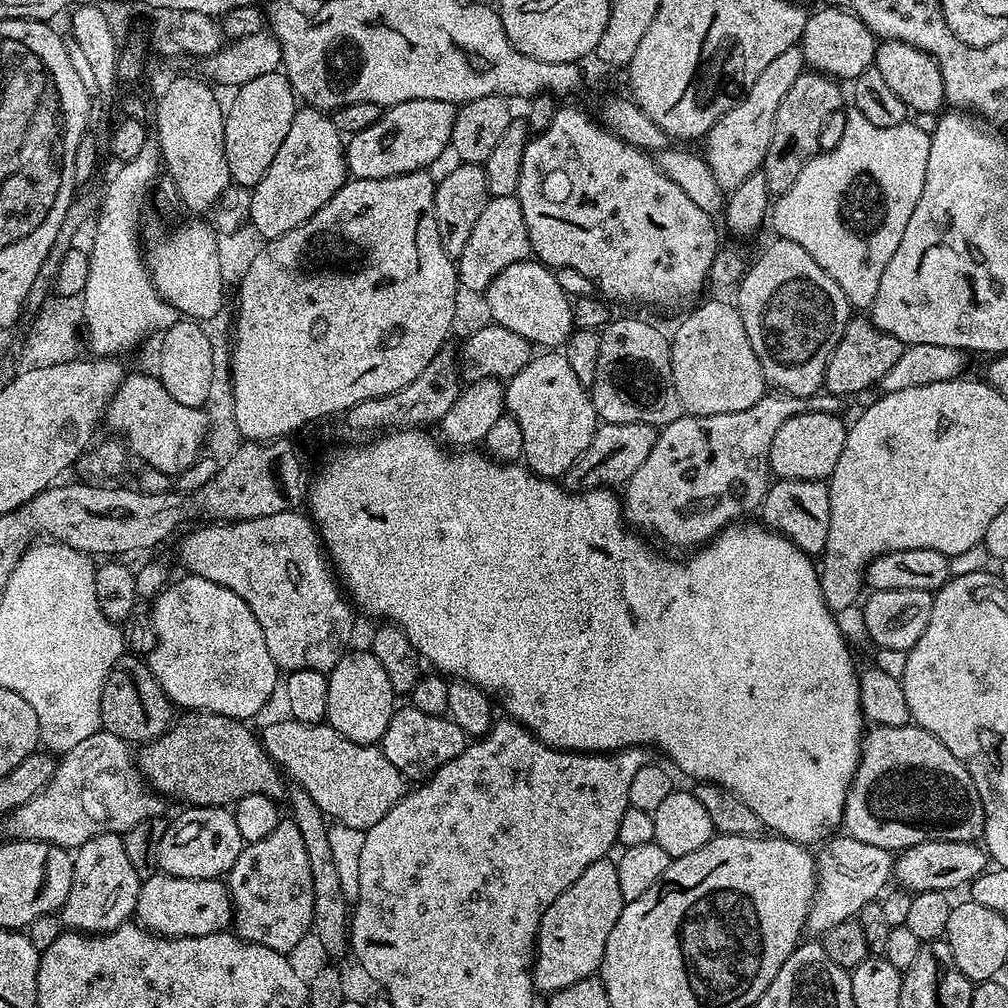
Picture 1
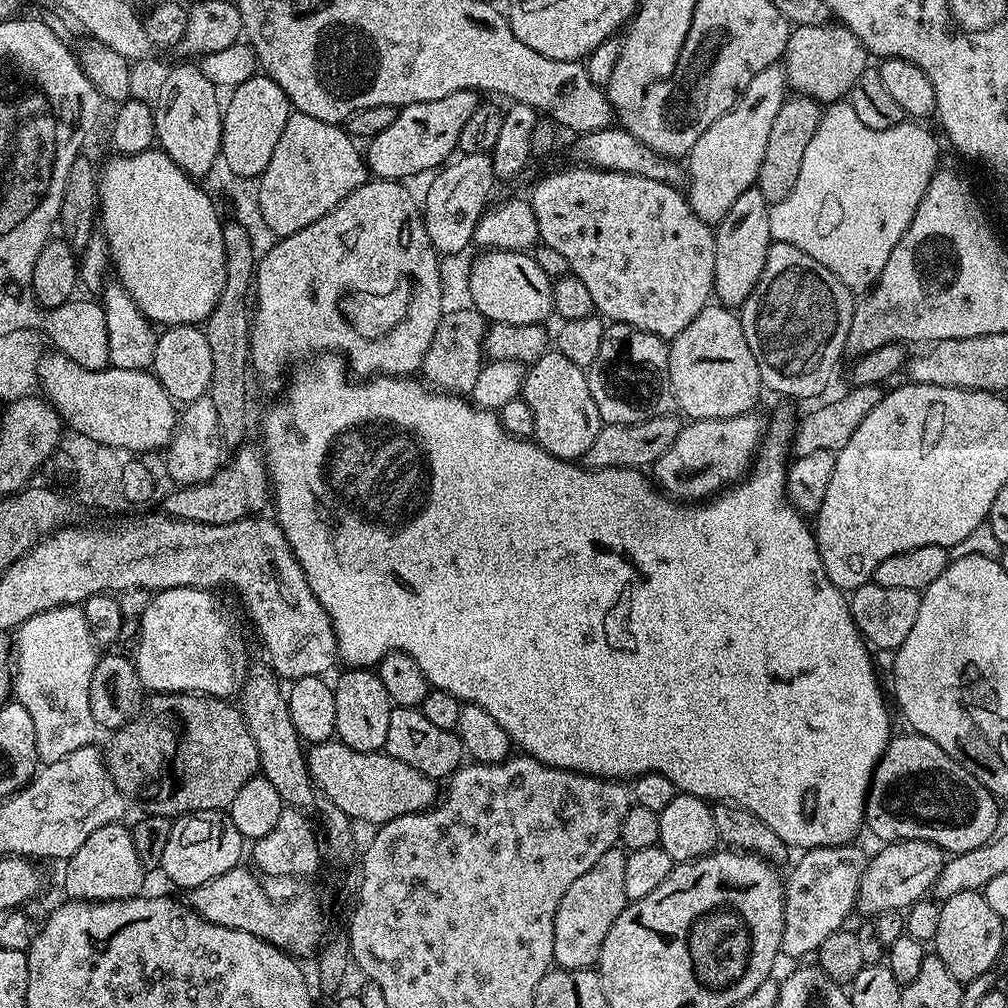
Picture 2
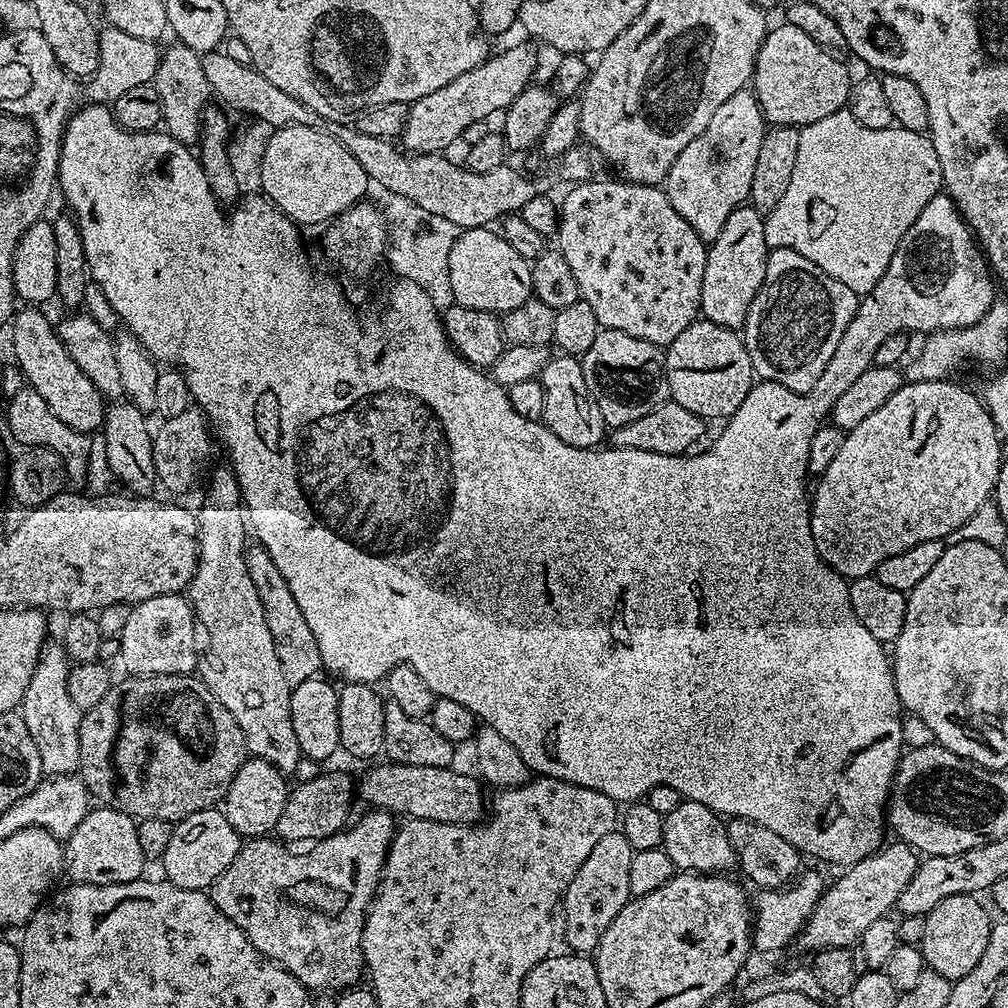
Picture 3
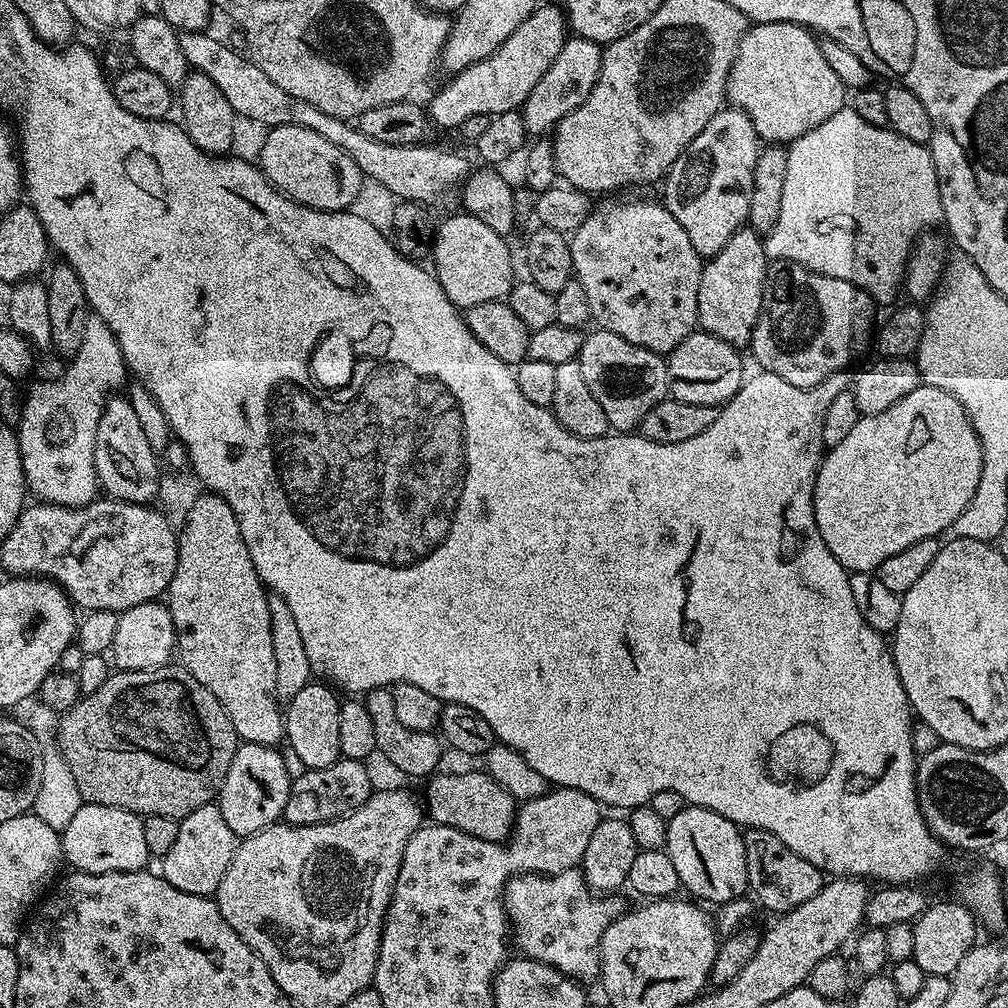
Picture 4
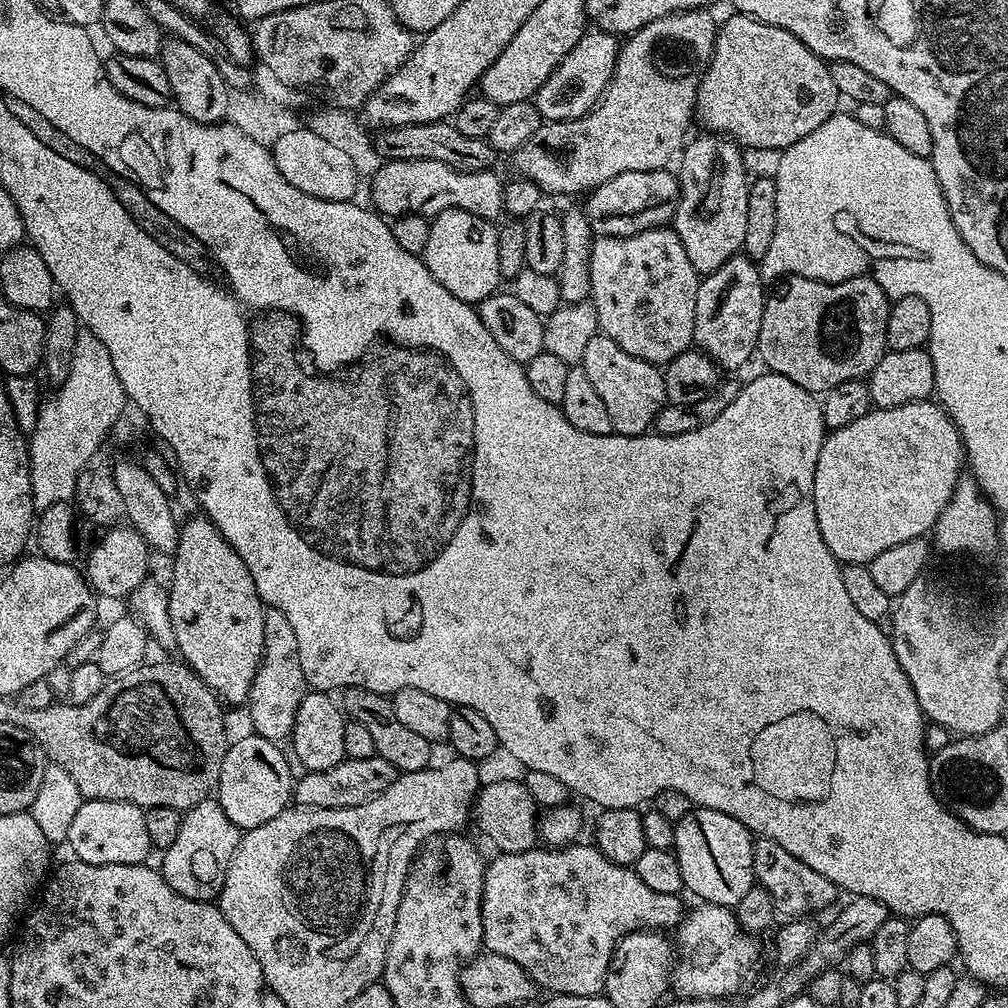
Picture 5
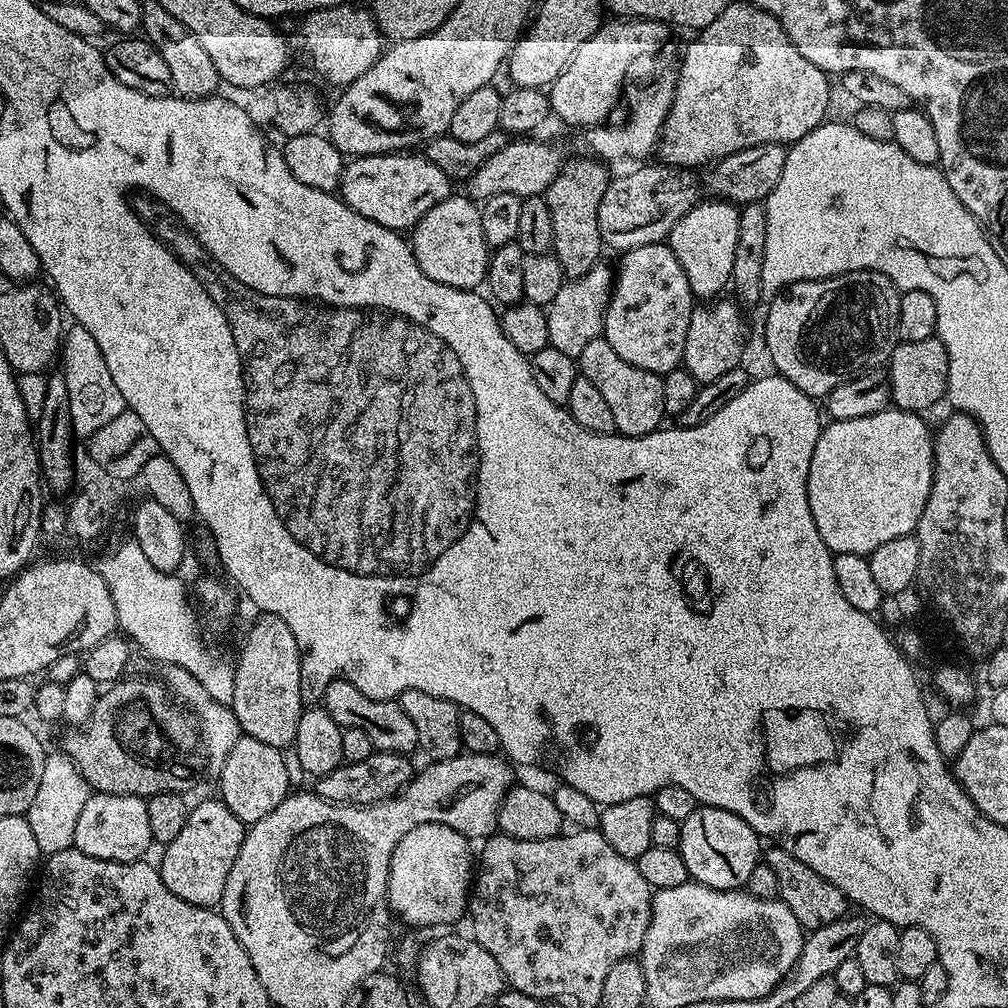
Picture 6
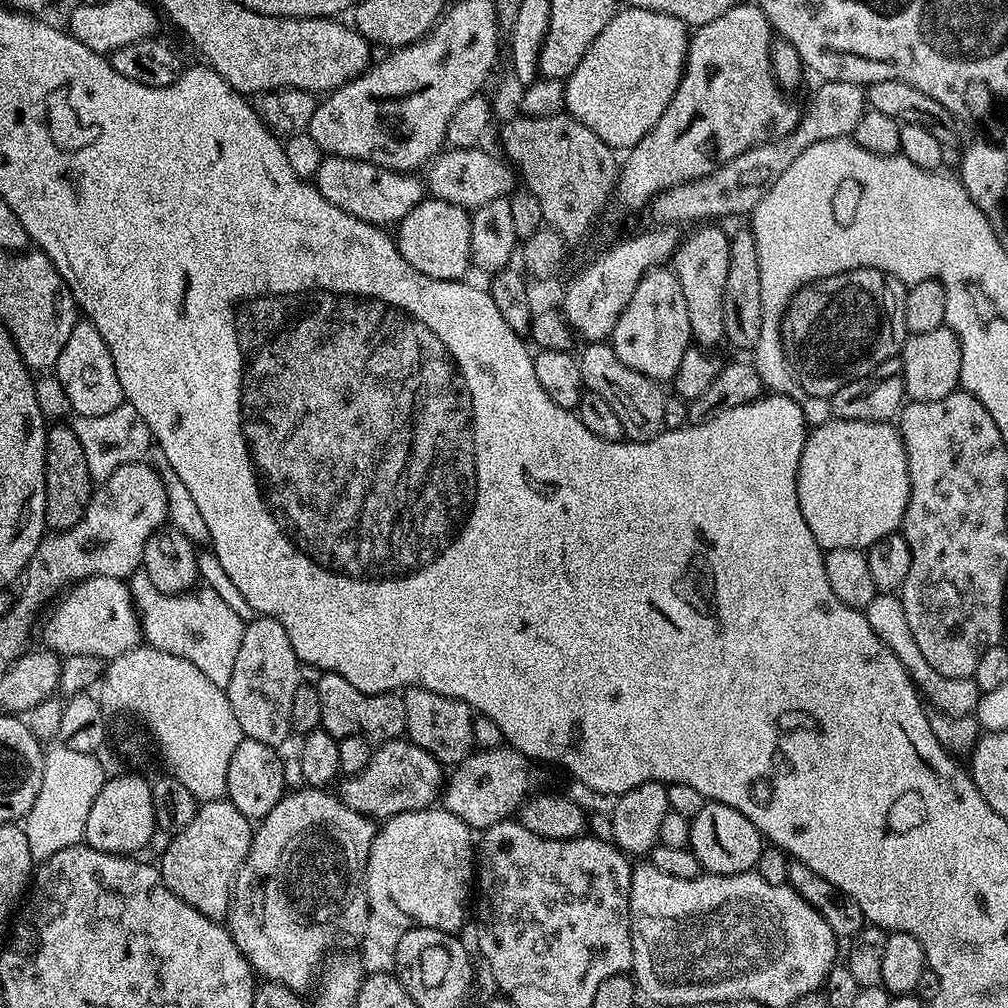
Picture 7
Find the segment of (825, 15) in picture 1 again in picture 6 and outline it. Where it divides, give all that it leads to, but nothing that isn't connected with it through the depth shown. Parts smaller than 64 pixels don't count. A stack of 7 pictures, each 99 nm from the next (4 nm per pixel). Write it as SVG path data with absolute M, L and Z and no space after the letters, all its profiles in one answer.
M730 2L710 26L699 29L684 52L680 74L675 75L676 93L660 131L658 156L666 165L697 170L703 164L711 165L726 159L736 151L746 150L764 143L791 146L810 130L825 123L832 88L828 85L829 73L823 72L814 62L798 54L798 46L790 42L786 30L755 3Z

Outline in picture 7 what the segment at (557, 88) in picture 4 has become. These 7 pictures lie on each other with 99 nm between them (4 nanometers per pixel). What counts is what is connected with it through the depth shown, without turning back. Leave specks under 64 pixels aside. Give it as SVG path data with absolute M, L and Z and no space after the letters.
M621 7L610 18L606 30L594 38L590 50L578 62L578 70L570 74L564 86L564 106L567 115L573 116L582 126L590 126L602 142L614 150L627 150L641 140L662 118L666 106L674 98L680 77L688 58L689 25L670 14L654 10Z

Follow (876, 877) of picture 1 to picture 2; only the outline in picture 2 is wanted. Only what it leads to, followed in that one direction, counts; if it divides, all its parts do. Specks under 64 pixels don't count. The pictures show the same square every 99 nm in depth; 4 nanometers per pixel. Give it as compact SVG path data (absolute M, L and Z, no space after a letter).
M844 844L842 847L816 847L809 848L801 853L800 860L795 864L789 876L785 877L784 885L784 928L782 942L780 943L781 953L787 958L800 958L813 955L818 946L830 936L839 931L850 912L855 911L857 890L860 888L862 874L865 873L865 866L868 861L865 855L856 844Z

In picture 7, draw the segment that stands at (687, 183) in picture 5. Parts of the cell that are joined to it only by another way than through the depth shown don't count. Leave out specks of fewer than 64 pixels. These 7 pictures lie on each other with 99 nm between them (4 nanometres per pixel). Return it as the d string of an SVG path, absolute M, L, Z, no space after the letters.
M700 226L697 232L692 232L683 237L680 241L680 245L676 247L676 253L672 256L670 261L670 267L673 272L676 273L678 278L678 286L682 286L682 294L686 298L686 310L690 310L690 330L692 331L692 339L699 347L705 350L715 349L716 343L721 343L724 340L724 327L722 326L722 294L726 294L726 274L730 274L730 236L726 231L723 232L720 228L702 228L706 226Z

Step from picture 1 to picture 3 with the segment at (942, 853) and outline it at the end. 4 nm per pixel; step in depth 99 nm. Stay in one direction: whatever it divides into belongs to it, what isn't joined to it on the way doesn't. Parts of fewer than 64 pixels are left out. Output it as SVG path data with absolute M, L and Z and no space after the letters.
M888 842L873 856L862 858L862 862L841 871L844 873L833 884L831 881L825 887L798 935L798 944L812 948L811 950L852 948L853 945L859 945L862 933L878 918L889 915L896 908L902 890L906 890L906 886L910 886L910 880L914 878L917 865L918 853L912 845Z

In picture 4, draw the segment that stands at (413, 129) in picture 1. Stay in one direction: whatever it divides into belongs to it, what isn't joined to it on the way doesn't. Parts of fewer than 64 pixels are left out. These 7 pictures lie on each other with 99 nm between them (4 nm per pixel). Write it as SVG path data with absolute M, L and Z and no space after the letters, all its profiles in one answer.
M548 2L540 3L530 18L526 18L526 22L522 22L522 26L518 26L518 30L514 30L514 34L510 34L510 38L506 38L498 50L494 50L494 54L455 73L445 88L433 94L432 101L426 104L433 125L437 129L456 130L462 122L466 122L466 118L491 118L503 112L523 109L530 90L534 90L534 86L542 82L542 74L554 66L554 58L558 58L558 50L562 50L569 35L570 29L563 9Z

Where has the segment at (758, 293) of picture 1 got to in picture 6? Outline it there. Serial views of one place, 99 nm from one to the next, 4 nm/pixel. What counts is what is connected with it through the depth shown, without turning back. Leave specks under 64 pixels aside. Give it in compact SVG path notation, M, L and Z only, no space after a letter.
M847 272L841 276L831 276L825 280L803 280L797 284L789 284L787 288L771 297L768 308L768 317L764 320L764 344L768 347L768 356L777 373L786 377L791 384L798 386L807 396L813 398L827 398L834 390L834 386L842 386L854 378L858 378L863 372L879 369L887 365L892 357L893 350L898 343L898 310L900 309L901 293L892 285L892 280L877 272Z

